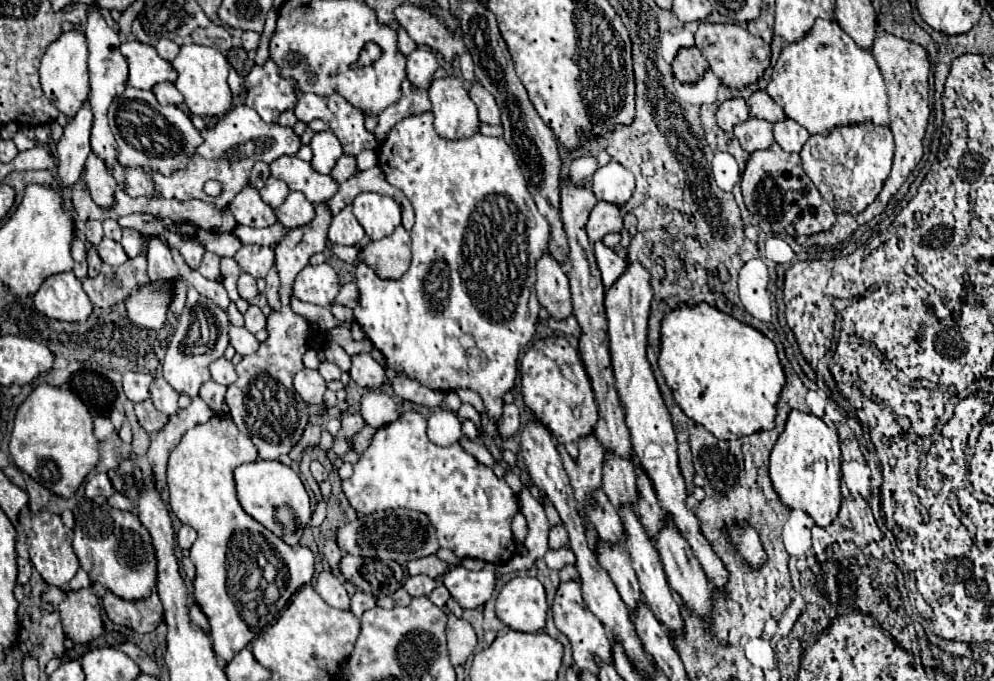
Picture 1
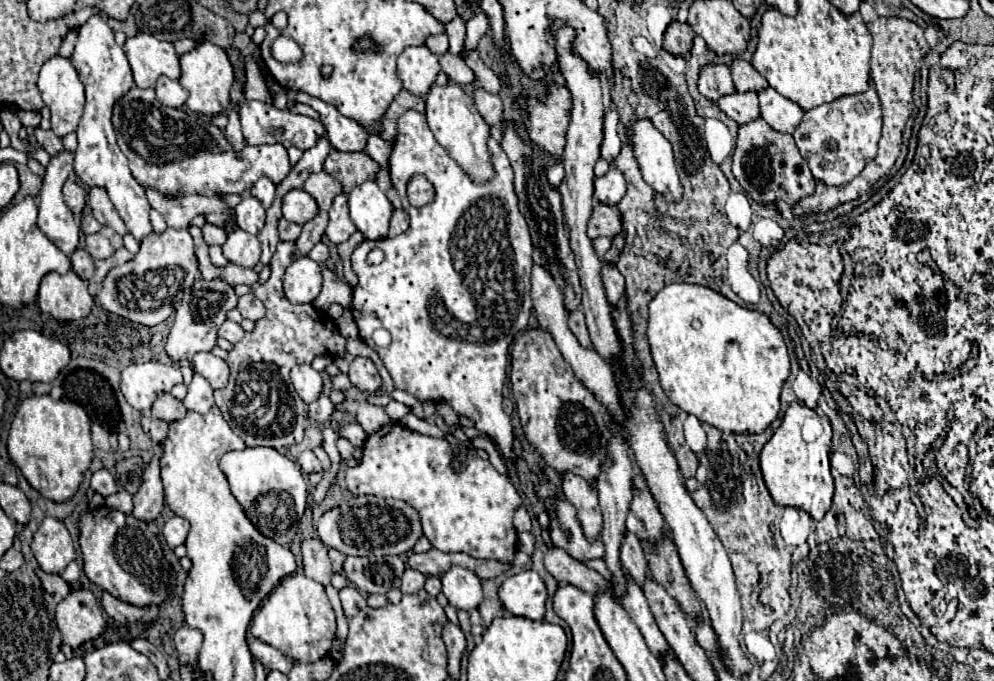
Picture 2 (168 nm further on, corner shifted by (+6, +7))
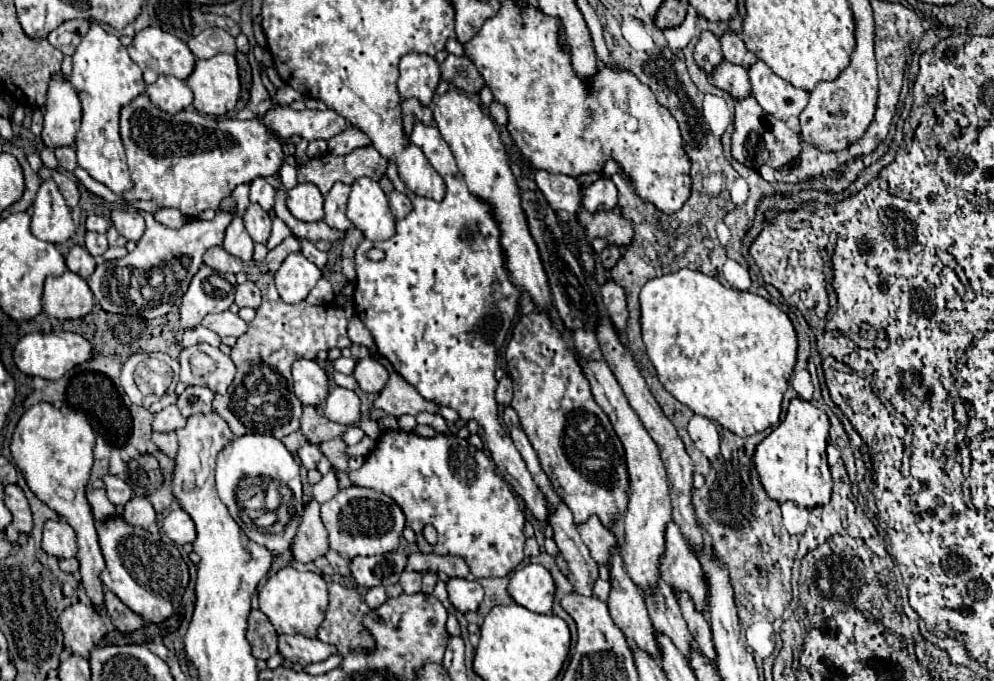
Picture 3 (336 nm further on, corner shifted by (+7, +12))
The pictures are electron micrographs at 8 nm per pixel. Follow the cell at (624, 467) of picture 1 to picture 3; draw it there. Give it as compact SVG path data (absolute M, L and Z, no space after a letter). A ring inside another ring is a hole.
M674 521L666 523L666 551L660 555L660 577L672 589L688 591L698 611L708 611L708 607L704 607L704 579L700 579L700 563Z

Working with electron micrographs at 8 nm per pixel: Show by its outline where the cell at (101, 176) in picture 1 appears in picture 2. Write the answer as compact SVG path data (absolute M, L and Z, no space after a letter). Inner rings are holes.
M91 188L89 190L89 206L93 210L93 216L97 222L101 222L103 226L113 228L117 234L125 236L129 230L125 228L125 222L121 220L121 216L117 214L117 210L113 208L113 202L109 200L107 192L103 188Z

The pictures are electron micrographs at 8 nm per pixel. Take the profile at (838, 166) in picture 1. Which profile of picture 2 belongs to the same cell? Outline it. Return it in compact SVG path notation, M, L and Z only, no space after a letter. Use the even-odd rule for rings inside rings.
M869 80L867 92L857 96L841 96L841 100L833 100L805 112L793 136L801 156L807 160L817 180L831 186L853 180L865 164L875 158L877 142L881 138L881 104L877 90L873 88L873 80Z

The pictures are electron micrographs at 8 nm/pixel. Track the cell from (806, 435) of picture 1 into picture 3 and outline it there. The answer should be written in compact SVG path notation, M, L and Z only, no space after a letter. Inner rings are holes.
M800 397L790 401L784 421L756 447L754 453L760 483L770 499L778 503L792 501L802 507L820 507L830 501L832 475L826 463L828 427L830 421L824 411Z

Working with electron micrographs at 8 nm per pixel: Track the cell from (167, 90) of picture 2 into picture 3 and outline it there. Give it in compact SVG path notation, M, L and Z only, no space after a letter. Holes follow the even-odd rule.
M160 75L156 83L146 87L146 95L168 113L182 111L192 103L190 87L172 75Z

